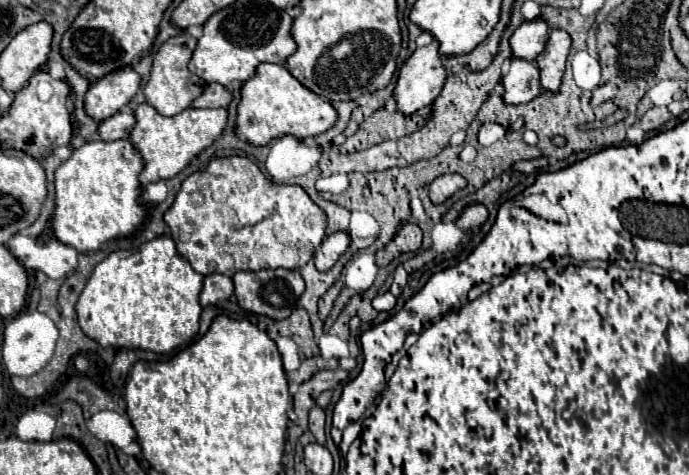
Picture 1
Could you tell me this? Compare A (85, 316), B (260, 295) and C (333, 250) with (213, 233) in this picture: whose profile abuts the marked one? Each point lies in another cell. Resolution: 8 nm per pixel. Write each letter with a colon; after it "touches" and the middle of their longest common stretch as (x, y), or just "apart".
A: touches (183, 256)
B: touches (264, 268)
C: touches (319, 246)

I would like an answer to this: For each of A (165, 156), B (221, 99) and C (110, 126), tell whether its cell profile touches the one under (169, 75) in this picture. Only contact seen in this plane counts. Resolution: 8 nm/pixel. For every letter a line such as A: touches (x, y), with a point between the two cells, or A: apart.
A: touches (162, 114)
B: touches (198, 96)
C: apart

